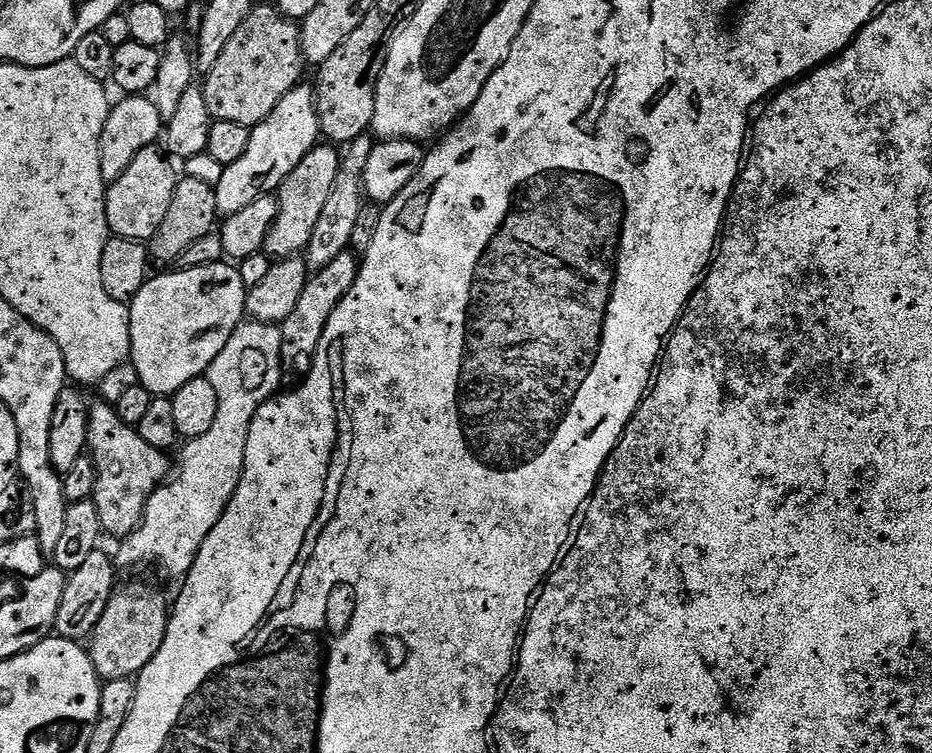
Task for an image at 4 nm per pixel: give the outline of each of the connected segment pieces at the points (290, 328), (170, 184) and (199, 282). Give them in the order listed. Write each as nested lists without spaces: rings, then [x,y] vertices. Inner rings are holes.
[[[349,250],[338,254],[330,266],[326,266],[321,272],[309,275],[306,282],[306,290],[302,290],[302,298],[298,298],[298,306],[290,313],[282,325],[284,341],[282,342],[282,358],[284,368],[307,369],[312,363],[312,357],[318,350],[318,342],[322,342],[322,334],[326,330],[326,322],[330,322],[330,314],[346,298],[346,294],[354,286],[356,276],[360,273],[360,260],[355,251]]]
[[[163,147],[147,148],[142,150],[142,154],[138,154],[138,158],[134,158],[134,162],[130,162],[130,166],[126,166],[122,178],[118,178],[113,184],[107,185],[105,204],[112,236],[147,242],[152,239],[154,234],[158,234],[163,220],[166,219],[166,210],[170,210],[170,198],[174,198],[178,179],[178,171],[176,172],[172,163],[174,163],[173,157]]]
[[[228,262],[219,264],[207,264],[206,266],[198,266],[197,268],[180,268],[179,270],[164,270],[161,276],[153,275],[143,286],[142,290],[138,290],[138,294],[130,302],[128,313],[130,314],[130,338],[132,339],[132,354],[130,362],[138,372],[138,378],[142,386],[146,386],[146,390],[152,392],[153,397],[167,396],[169,398],[176,395],[178,390],[182,390],[182,386],[186,386],[186,382],[201,379],[207,373],[208,368],[218,358],[218,354],[222,354],[222,350],[226,346],[226,342],[230,342],[230,338],[234,334],[234,330],[245,319],[246,313],[244,303],[248,297],[248,289],[244,287],[242,282],[242,274],[239,267],[233,266]]]

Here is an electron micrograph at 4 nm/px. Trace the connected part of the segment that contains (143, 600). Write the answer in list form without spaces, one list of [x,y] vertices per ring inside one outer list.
[[[128,584],[117,587],[112,593],[110,602],[98,618],[98,626],[93,630],[90,643],[87,645],[88,657],[92,660],[92,665],[96,675],[101,681],[113,680],[114,678],[135,678],[139,676],[142,669],[148,665],[150,658],[158,654],[162,642],[166,638],[166,626],[170,615],[170,600],[164,597],[164,592],[160,588],[155,588],[152,584]]]

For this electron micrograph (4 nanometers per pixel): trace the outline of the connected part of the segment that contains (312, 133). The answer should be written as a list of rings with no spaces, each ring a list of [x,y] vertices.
[[[307,83],[296,85],[278,106],[262,123],[257,124],[250,134],[250,146],[246,146],[246,154],[238,158],[238,162],[227,165],[220,176],[220,181],[215,181],[216,210],[221,217],[238,214],[258,198],[275,193],[280,184],[310,154],[310,150],[321,143],[320,114],[318,96]]]

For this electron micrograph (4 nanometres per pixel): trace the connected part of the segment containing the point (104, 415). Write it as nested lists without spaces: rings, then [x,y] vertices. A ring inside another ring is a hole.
[[[99,403],[90,407],[88,427],[88,452],[98,470],[98,486],[92,499],[100,511],[105,533],[109,537],[127,538],[140,525],[148,499],[169,479],[170,456],[168,452],[150,446],[133,425],[122,420],[111,403]]]

